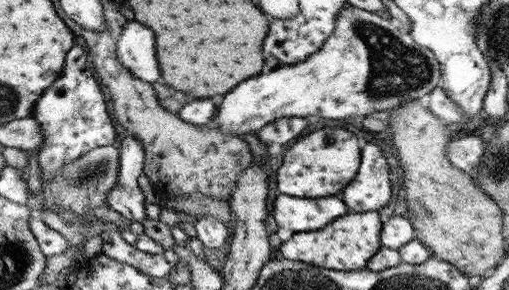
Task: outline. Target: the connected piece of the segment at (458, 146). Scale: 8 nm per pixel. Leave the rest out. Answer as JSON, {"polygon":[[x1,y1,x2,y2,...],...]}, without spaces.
{"polygon":[[470,132,462,138,450,141,446,157,458,169,465,170,470,176,475,177,475,169,484,164,481,162,484,151,486,151,484,140]]}

